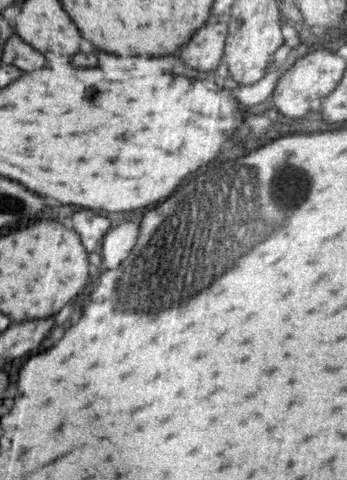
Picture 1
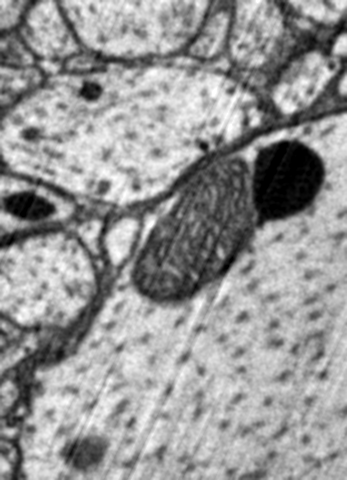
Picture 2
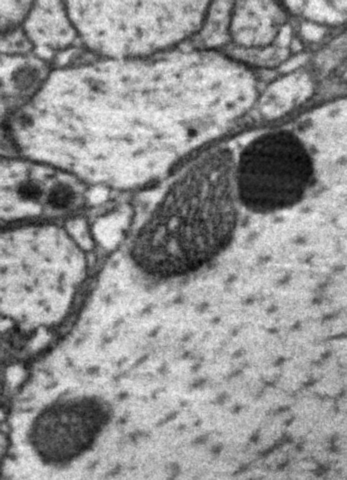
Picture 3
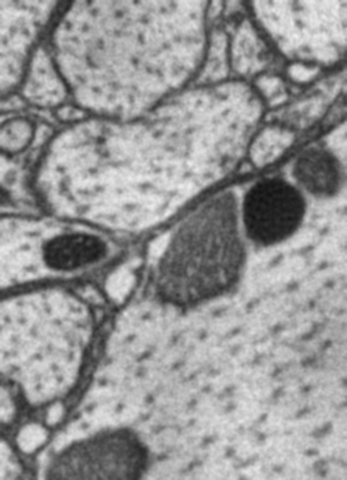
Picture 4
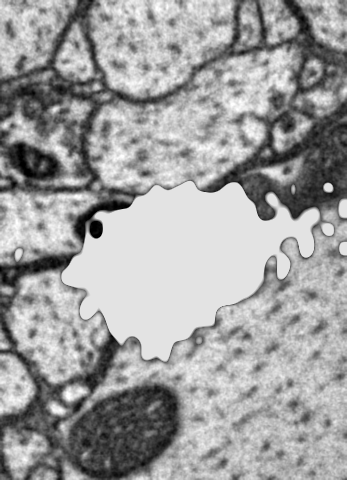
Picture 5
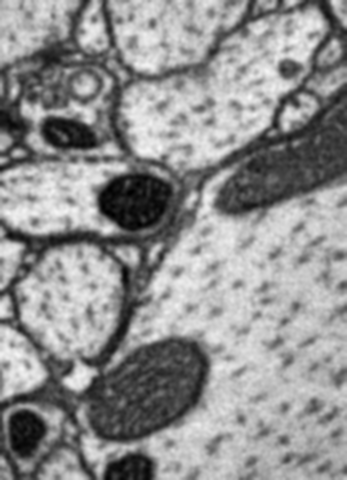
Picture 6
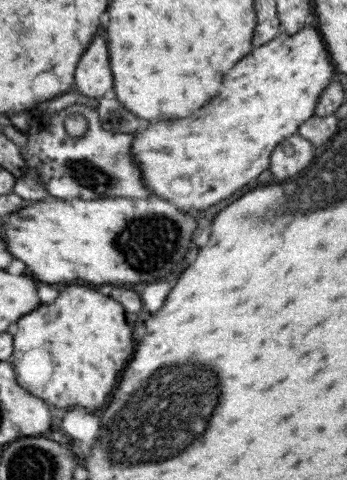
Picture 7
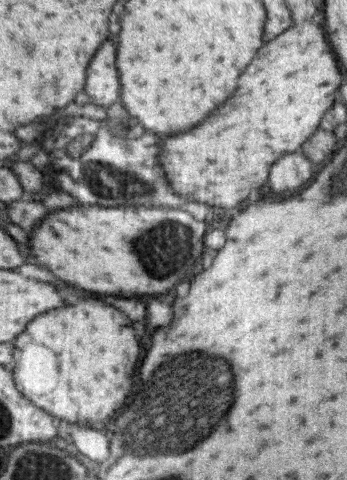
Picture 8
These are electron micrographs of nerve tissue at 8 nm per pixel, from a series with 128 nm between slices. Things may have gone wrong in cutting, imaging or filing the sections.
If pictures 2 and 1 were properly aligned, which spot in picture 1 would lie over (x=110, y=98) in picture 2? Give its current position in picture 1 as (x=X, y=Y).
(x=115, y=105)

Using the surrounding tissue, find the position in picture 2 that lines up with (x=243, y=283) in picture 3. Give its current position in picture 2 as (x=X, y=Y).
(x=263, y=294)

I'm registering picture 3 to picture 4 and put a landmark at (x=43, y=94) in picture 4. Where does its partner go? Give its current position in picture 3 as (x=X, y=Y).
(x=56, y=42)

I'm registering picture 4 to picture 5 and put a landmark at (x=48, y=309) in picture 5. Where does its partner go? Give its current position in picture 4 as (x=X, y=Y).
(x=33, y=342)

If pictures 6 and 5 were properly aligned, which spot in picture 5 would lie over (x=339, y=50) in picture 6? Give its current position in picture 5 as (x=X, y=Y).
(x=331, y=81)

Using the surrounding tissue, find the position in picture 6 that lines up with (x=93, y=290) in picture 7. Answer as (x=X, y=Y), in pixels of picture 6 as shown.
(x=98, y=256)

